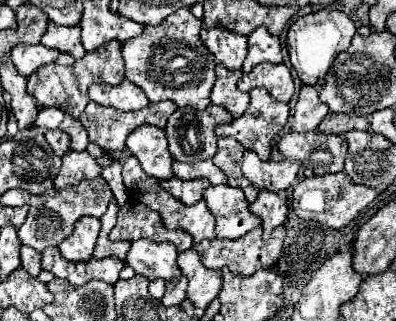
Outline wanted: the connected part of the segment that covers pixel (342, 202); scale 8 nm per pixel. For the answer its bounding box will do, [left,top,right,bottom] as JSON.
[292,172,376,228]

